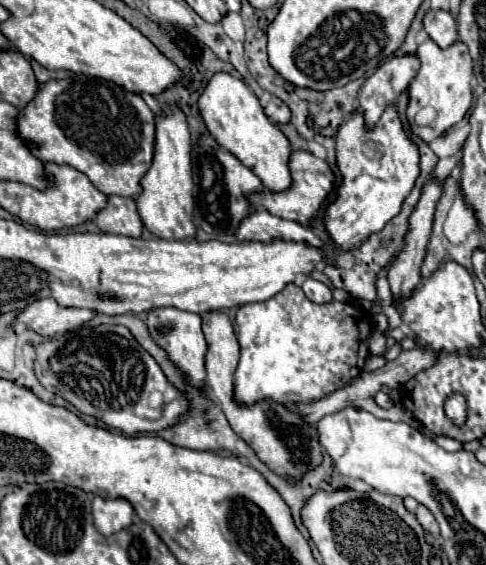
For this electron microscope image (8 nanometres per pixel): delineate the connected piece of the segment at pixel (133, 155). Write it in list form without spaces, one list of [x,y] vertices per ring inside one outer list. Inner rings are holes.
[[[72,76],[66,80],[46,82],[42,90],[36,92],[32,102],[20,110],[16,118],[16,134],[32,146],[32,154],[38,160],[68,164],[80,170],[106,196],[138,196],[140,178],[144,172],[148,172],[154,156],[154,114],[146,102],[138,94],[124,90],[114,82],[88,76]]]

